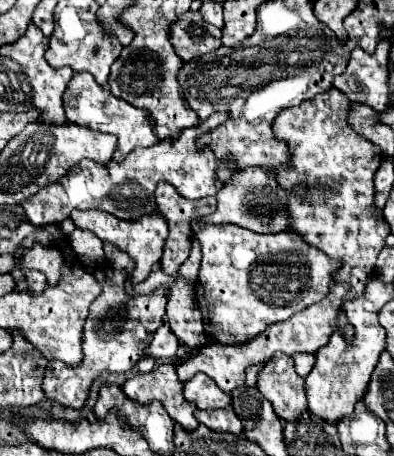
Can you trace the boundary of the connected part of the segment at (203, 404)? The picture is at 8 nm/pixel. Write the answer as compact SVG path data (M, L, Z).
M195 374L191 380L185 382L183 396L189 402L195 402L199 410L215 410L215 408L227 408L231 404L231 396L205 374Z

